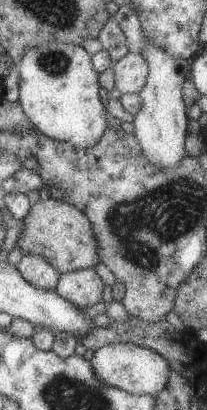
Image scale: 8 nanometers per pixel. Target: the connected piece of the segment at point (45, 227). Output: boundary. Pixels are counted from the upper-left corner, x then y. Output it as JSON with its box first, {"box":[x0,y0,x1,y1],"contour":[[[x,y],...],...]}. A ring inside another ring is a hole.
{"box":[16,198,99,274],"contour":[[[53,198],[39,199],[29,207],[21,223],[16,245],[22,254],[43,257],[59,274],[93,268],[99,262],[90,222],[78,208]]]}

